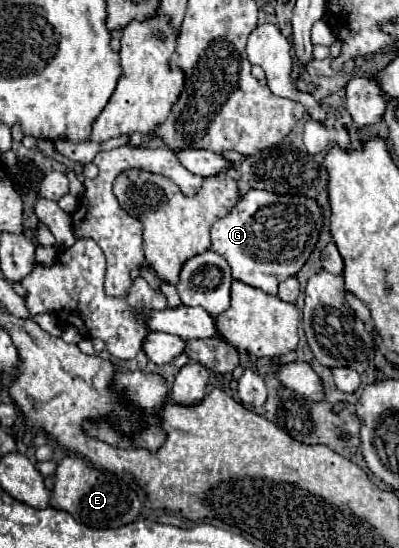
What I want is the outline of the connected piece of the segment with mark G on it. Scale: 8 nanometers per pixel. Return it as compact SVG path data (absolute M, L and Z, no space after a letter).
M252 189L240 197L230 215L212 227L212 251L218 251L230 265L232 277L264 293L276 295L278 285L296 275L308 261L324 225L322 209L314 199L298 195L274 195Z

